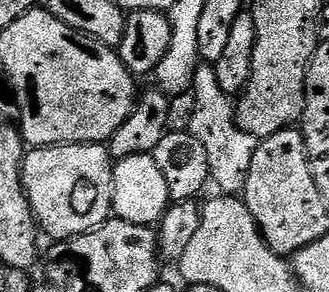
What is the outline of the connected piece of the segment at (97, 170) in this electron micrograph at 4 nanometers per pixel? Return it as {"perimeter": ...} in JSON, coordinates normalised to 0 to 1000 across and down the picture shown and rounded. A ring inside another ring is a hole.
{"perimeter":[[[319,493],[295,497],[134,497],[103,503],[67,541],[67,647],[103,726],[119,788],[164,812],[167,829],[255,805],[319,757],[337,753],[347,712],[347,568],[334,514]]]}

